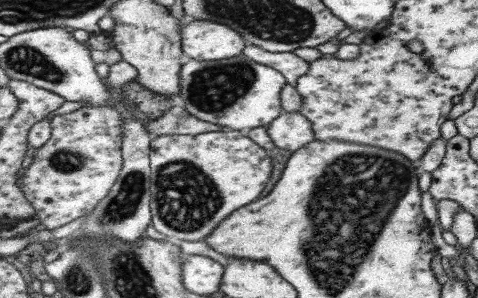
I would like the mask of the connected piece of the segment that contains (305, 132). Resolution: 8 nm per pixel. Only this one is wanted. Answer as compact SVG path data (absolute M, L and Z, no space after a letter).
M284 111L269 125L269 136L277 147L293 153L316 139L313 122L302 112Z

